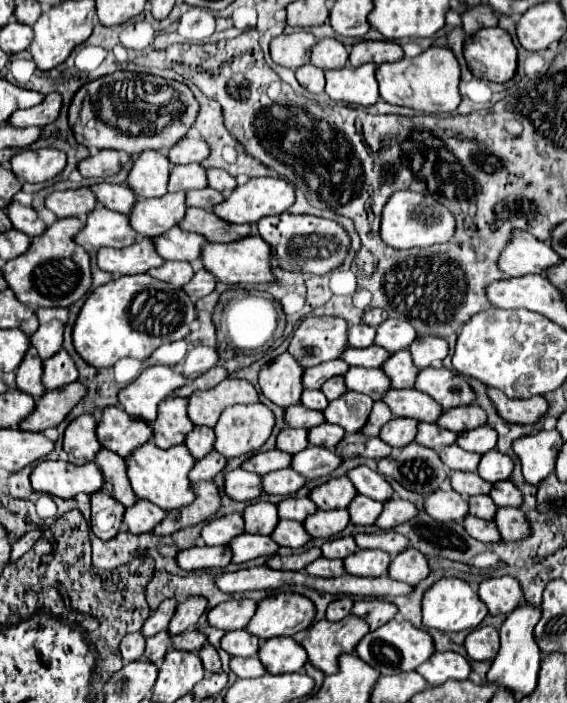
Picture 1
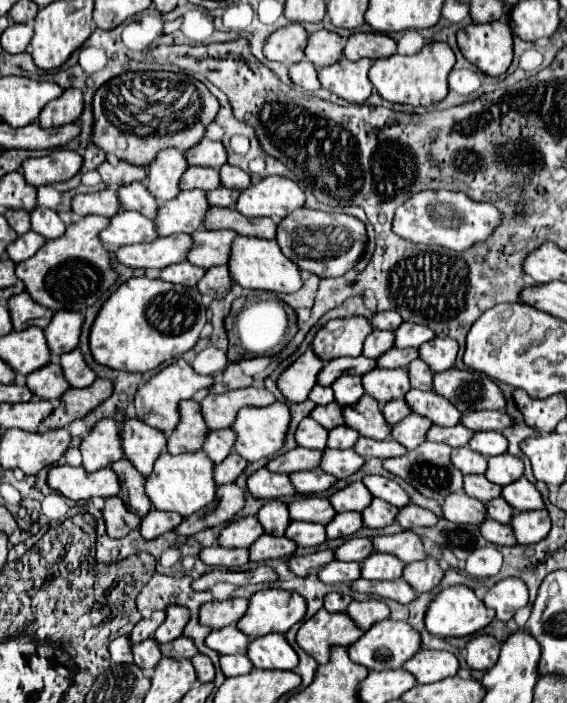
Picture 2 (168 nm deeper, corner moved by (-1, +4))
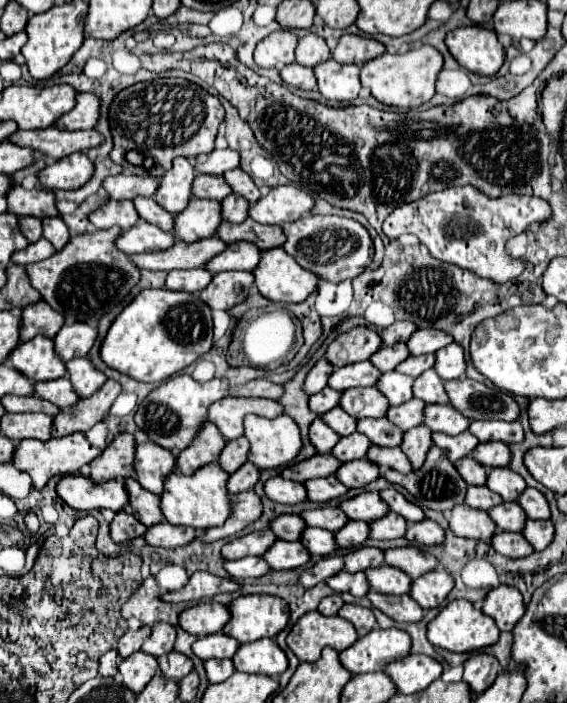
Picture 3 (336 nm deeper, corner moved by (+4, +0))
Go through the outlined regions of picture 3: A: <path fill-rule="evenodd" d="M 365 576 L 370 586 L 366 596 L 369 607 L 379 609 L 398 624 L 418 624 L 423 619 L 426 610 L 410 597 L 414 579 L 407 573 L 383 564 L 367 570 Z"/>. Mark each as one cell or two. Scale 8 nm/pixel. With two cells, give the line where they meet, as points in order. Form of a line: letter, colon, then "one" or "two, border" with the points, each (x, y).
A: two, border (370, 590), (381, 592), (384, 595), (408, 594)

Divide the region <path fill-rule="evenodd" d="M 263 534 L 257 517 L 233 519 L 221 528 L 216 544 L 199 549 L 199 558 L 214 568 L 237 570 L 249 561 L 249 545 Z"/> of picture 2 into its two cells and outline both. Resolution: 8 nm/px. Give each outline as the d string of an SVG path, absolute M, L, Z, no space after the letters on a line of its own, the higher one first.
M240 517L240 519L227 522L221 528L216 544L225 548L249 549L249 545L252 545L253 541L263 534L264 528L257 517Z
M214 544L211 547L203 547L198 551L202 563L214 568L226 568L237 570L244 567L249 561L249 549L225 548Z

